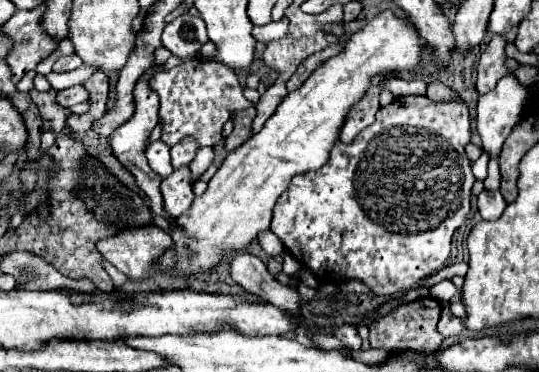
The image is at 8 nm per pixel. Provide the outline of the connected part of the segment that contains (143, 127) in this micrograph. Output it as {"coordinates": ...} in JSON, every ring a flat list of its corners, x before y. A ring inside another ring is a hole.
{"coordinates":[[155,65,153,69,149,69,147,73,143,73,143,77,137,81,137,85,135,85,135,105,137,105,137,107,135,107,135,113,133,113,133,117,131,117,125,125,121,125,121,127,111,135,109,145,111,145,111,151,113,151,113,155,117,157,117,161,135,177,137,187,151,199,151,209,153,209,157,215,163,215,163,217,165,217,165,213,163,213,163,199,161,199,161,191,159,191,161,181,159,181,159,177,155,177,155,173,151,171,151,167,149,167,149,163,147,163,147,157,145,157,145,153,143,153,145,143,147,143,147,139,149,139,149,133,151,133,153,127,157,125,159,97,155,97,155,93,151,93,151,89,149,89,149,79,151,79,151,75,153,75,157,69,159,69,159,67]]}

